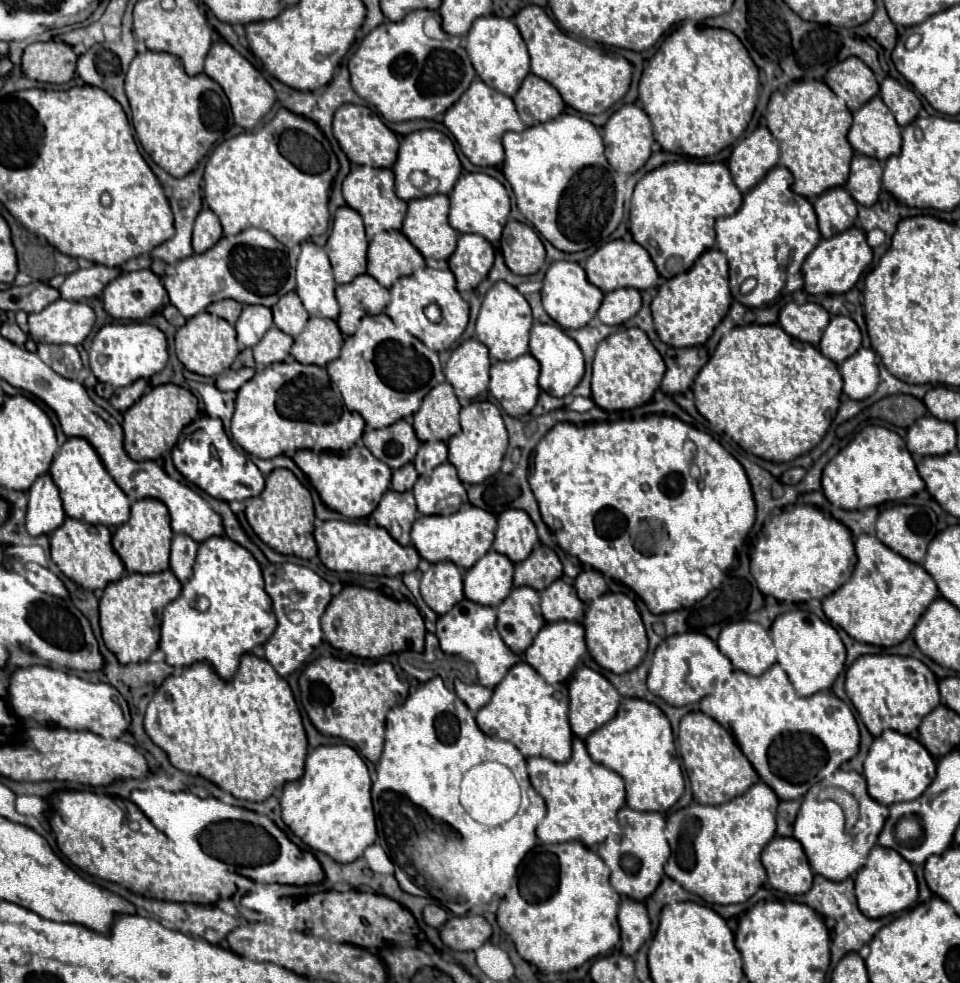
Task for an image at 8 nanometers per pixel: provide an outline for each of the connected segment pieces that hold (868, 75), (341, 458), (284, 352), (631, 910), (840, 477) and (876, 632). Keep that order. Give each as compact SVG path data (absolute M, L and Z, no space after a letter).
M848 57L830 67L824 81L852 111L878 95L878 81L874 73L858 57Z
M354 445L354 449L350 449L348 453L338 455L328 451L300 449L292 459L308 475L324 505L350 519L368 517L376 509L382 493L390 487L392 469L388 465L382 465L382 461L378 461L364 445Z
M270 327L266 335L260 339L260 343L254 347L254 359L258 367L266 367L278 361L284 361L290 353L294 339L280 331L278 327Z
M622 897L618 921L622 929L622 953L634 955L638 947L652 935L652 925L648 919L646 905L630 897Z
M868 425L864 427L826 467L822 473L822 491L832 505L842 509L864 509L886 501L898 501L916 495L926 485L918 475L906 443L894 431Z
M864 533L856 539L856 555L858 563L852 577L822 599L822 609L834 625L840 625L856 641L880 647L898 645L910 635L918 617L938 597L938 587L922 565L894 553L874 535Z

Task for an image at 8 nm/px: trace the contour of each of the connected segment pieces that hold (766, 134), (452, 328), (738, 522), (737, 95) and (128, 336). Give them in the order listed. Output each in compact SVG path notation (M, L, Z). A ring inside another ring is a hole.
M758 127L734 147L728 159L728 167L736 187L742 193L746 193L758 181L762 181L762 177L772 167L776 167L778 161L780 161L780 149L776 139L766 127Z
M428 267L428 279L422 283L418 277L400 277L392 287L390 287L390 303L384 309L384 313L402 329L406 329L410 335L418 337L426 347L434 351L444 351L450 349L452 343L462 335L462 331L468 325L468 303L460 297L456 291L456 279L450 269L430 269ZM428 305L440 307L440 321L432 323L426 315L424 309Z
M648 415L648 417L642 417L642 419L598 421L596 425L594 423L574 425L574 423L568 423L568 421L556 423L536 445L534 471L530 475L530 487L532 487L532 493L538 501L538 505L540 505L542 521L556 535L558 545L564 551L568 551L570 555L574 555L582 565L590 565L596 571L600 571L602 575L608 575L608 577L628 585L636 595L642 597L642 601L648 605L648 609L656 615L690 607L696 601L700 601L702 597L706 597L706 593L716 589L724 581L726 569L732 565L732 555L736 555L736 549L744 543L744 539L746 539L746 535L748 535L748 531L754 523L754 515L756 515L756 505L754 505L752 489L750 489L744 467L712 435L702 433L696 427L692 427L692 425L680 421L678 417L672 417L672 415ZM686 441L692 441L696 445L694 463L700 469L700 479L704 481L704 489L698 489L698 481L694 481L694 477L690 473L692 459L682 449L682 445Z
M694 25L694 29L678 29L664 39L656 55L648 61L638 91L660 147L670 153L704 159L730 147L748 127L758 101L758 67L732 31Z
M148 322L110 323L104 325L90 347L90 367L98 381L126 387L136 379L148 379L162 371L168 361L166 337L158 327Z

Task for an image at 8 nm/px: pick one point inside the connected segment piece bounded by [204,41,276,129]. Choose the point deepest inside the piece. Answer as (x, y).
(250, 95)

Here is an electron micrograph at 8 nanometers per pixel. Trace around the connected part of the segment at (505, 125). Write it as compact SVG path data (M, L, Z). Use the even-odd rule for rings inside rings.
M474 79L470 87L464 91L464 95L444 113L444 125L450 129L462 153L478 167L490 167L500 165L504 161L504 147L502 147L502 135L506 131L522 131L524 123L516 111L514 101L488 87L484 81Z

